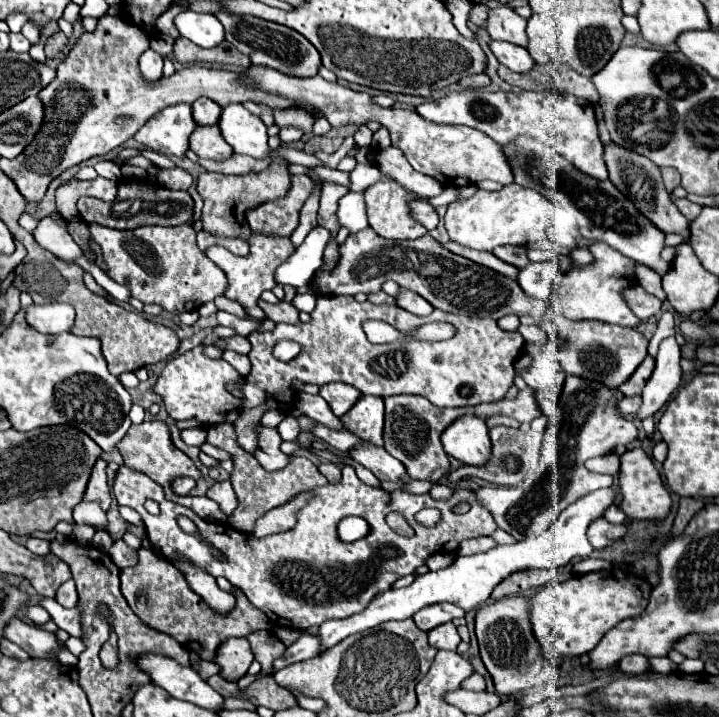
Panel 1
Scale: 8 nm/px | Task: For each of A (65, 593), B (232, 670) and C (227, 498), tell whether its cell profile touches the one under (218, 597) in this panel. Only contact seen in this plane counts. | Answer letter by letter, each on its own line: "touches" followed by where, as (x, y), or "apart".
A: apart
B: apart
C: apart

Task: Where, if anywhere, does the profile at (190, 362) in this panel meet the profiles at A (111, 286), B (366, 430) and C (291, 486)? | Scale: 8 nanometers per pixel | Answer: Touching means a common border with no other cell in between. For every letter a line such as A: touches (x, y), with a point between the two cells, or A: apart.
A: apart
B: touches (373, 395)
C: touches (235, 434)

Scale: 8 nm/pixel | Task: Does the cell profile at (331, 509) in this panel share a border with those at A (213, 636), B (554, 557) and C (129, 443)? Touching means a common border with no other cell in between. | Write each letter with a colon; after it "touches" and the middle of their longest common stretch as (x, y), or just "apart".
A: touches (258, 608)
B: touches (359, 611)
C: touches (146, 475)

